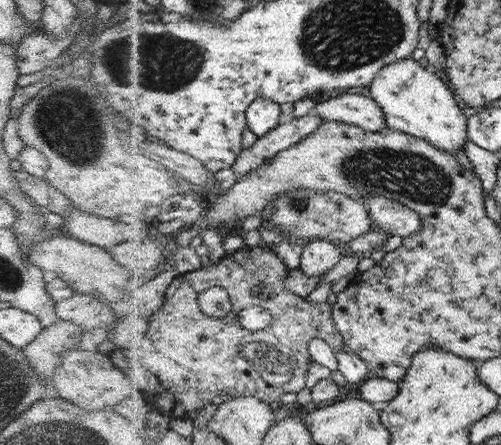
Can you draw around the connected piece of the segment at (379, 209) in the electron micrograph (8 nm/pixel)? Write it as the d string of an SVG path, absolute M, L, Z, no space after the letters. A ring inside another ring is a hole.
M367 195L366 205L370 208L373 223L377 229L389 231L391 235L408 238L416 237L424 229L424 219L394 199L379 195Z

